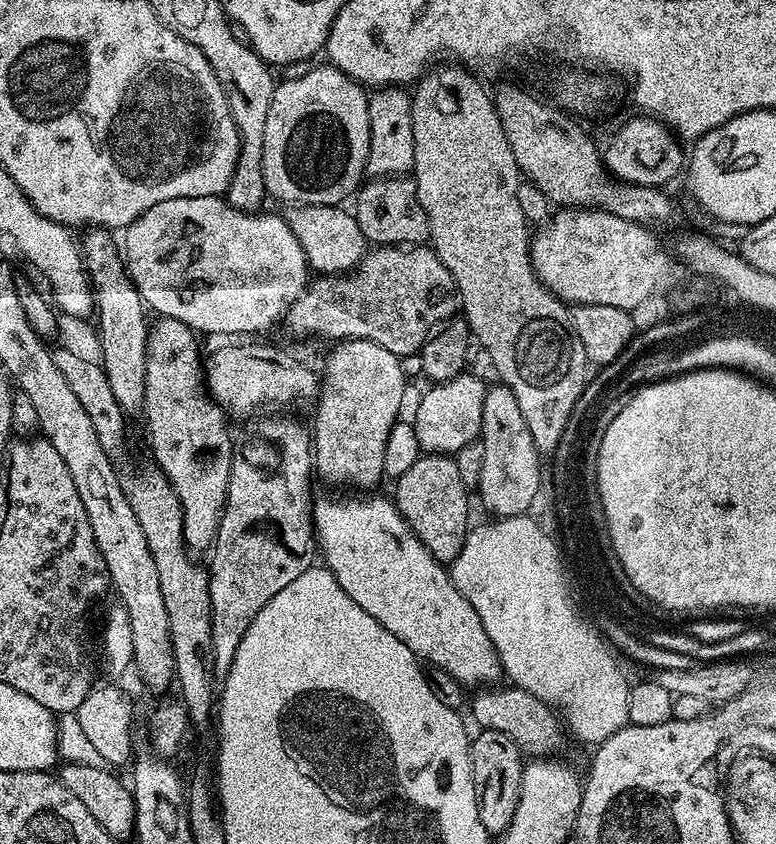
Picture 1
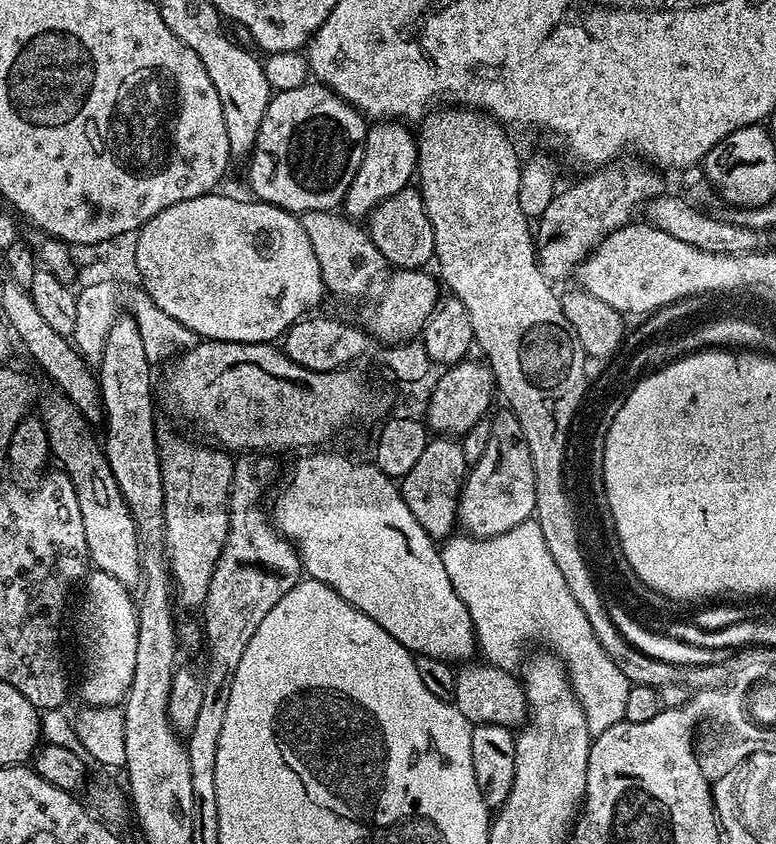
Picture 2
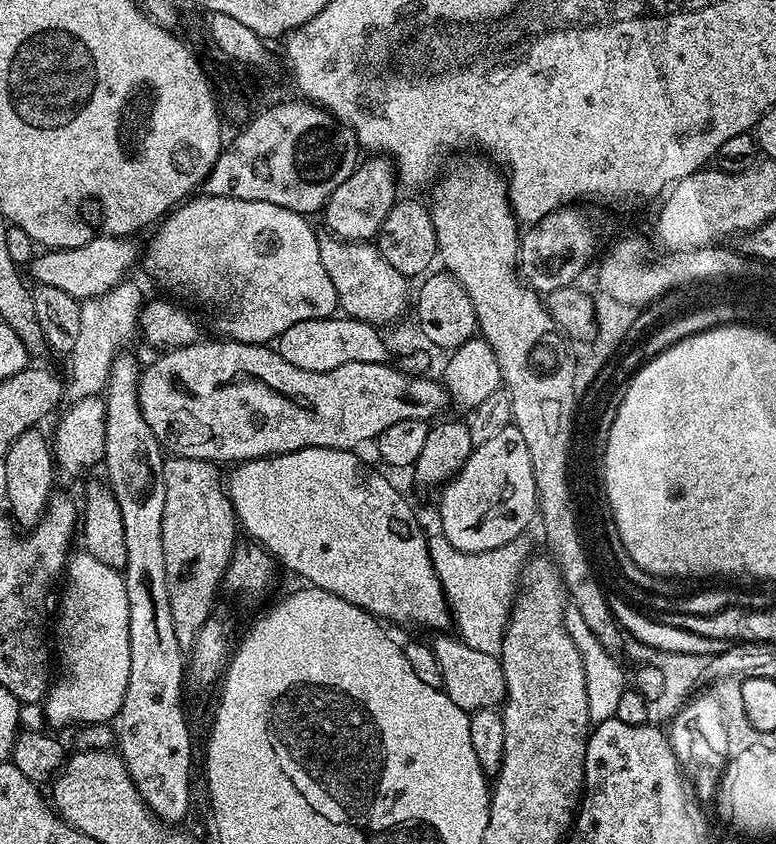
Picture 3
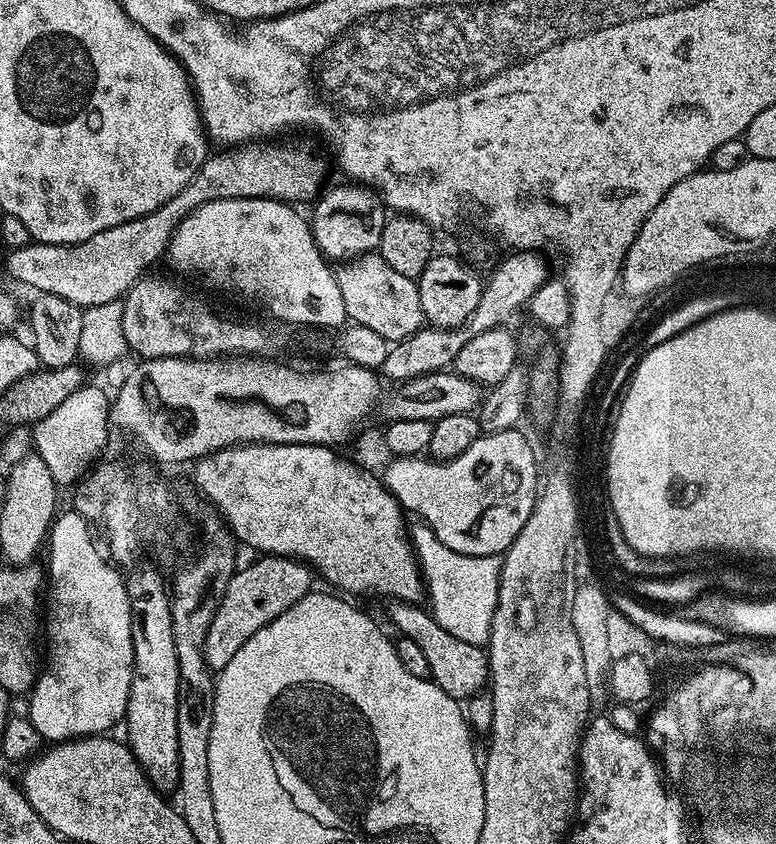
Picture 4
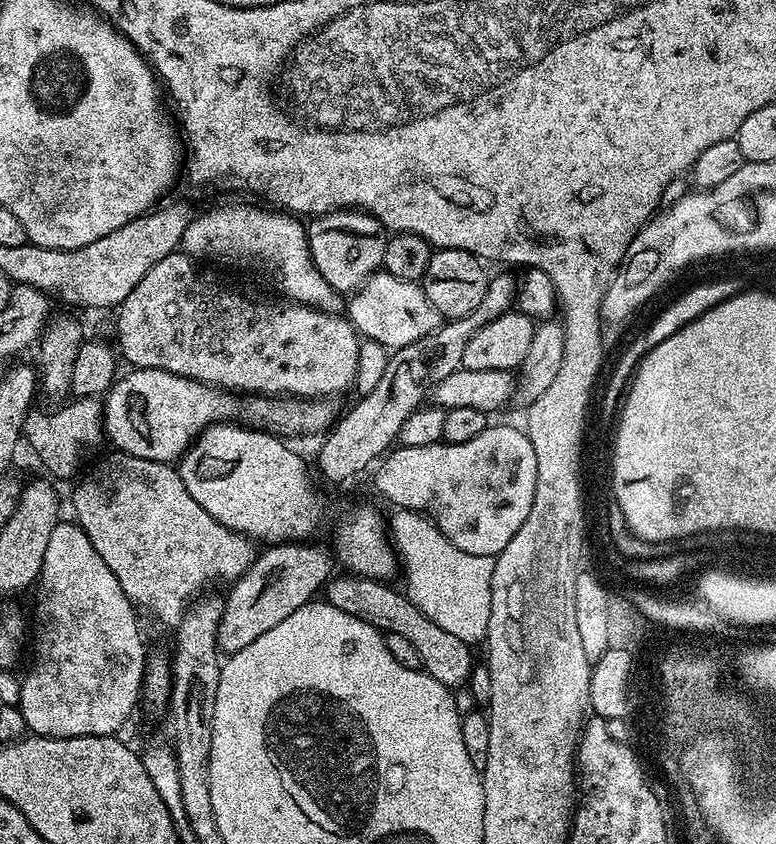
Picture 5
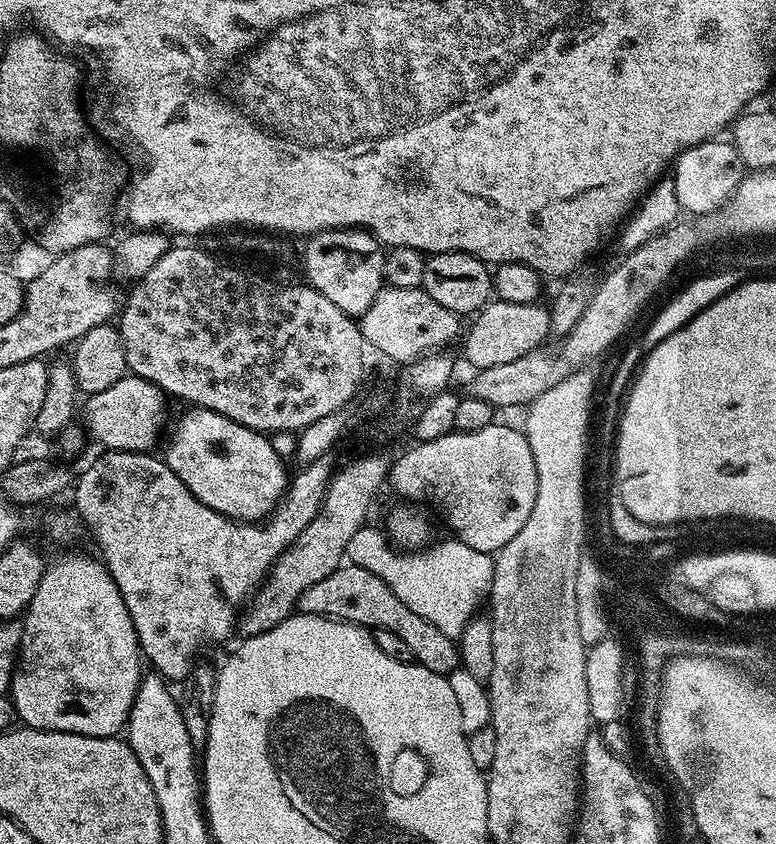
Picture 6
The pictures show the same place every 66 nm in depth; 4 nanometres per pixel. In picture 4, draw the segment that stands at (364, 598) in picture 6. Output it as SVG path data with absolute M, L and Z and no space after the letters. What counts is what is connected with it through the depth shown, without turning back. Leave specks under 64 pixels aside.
M392 602L387 606L389 622L397 628L400 636L410 638L420 647L422 655L430 665L432 683L437 684L446 694L450 694L450 698L464 702L469 696L475 696L477 692L485 691L489 687L488 654L483 647L454 638L450 631L438 624L429 609L419 603Z

